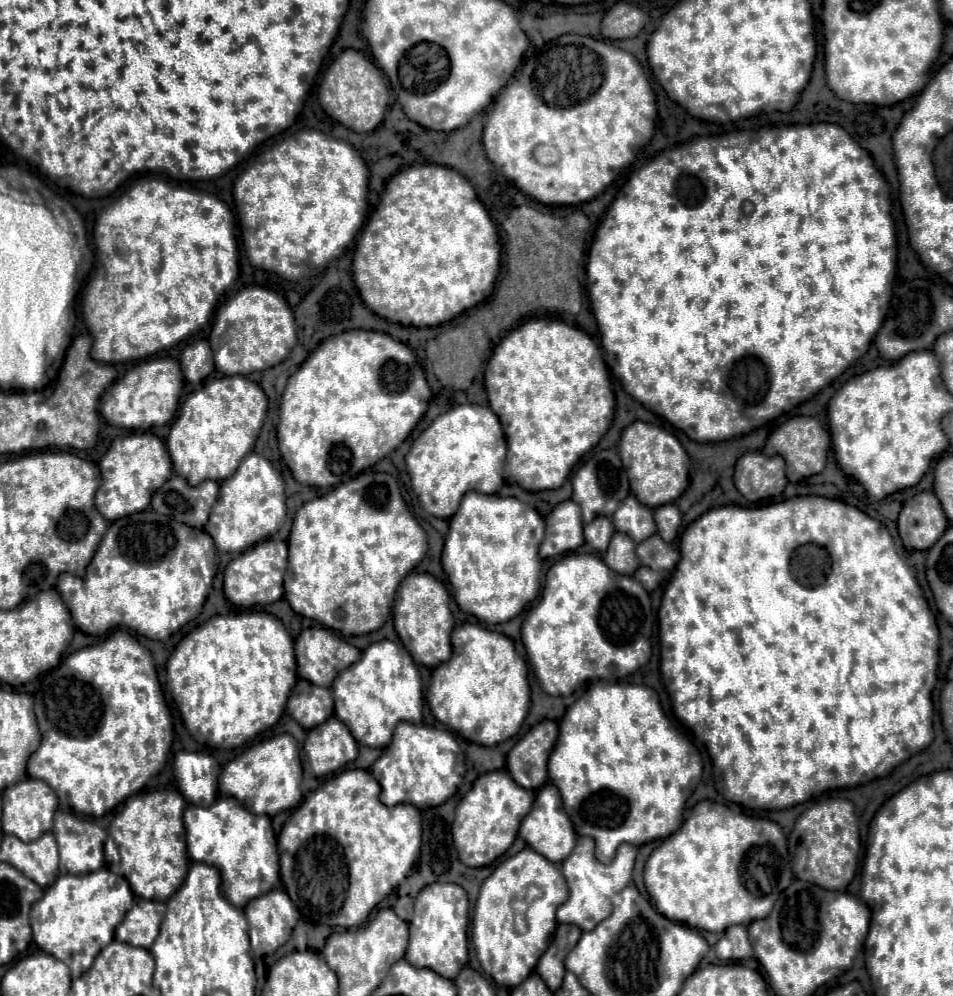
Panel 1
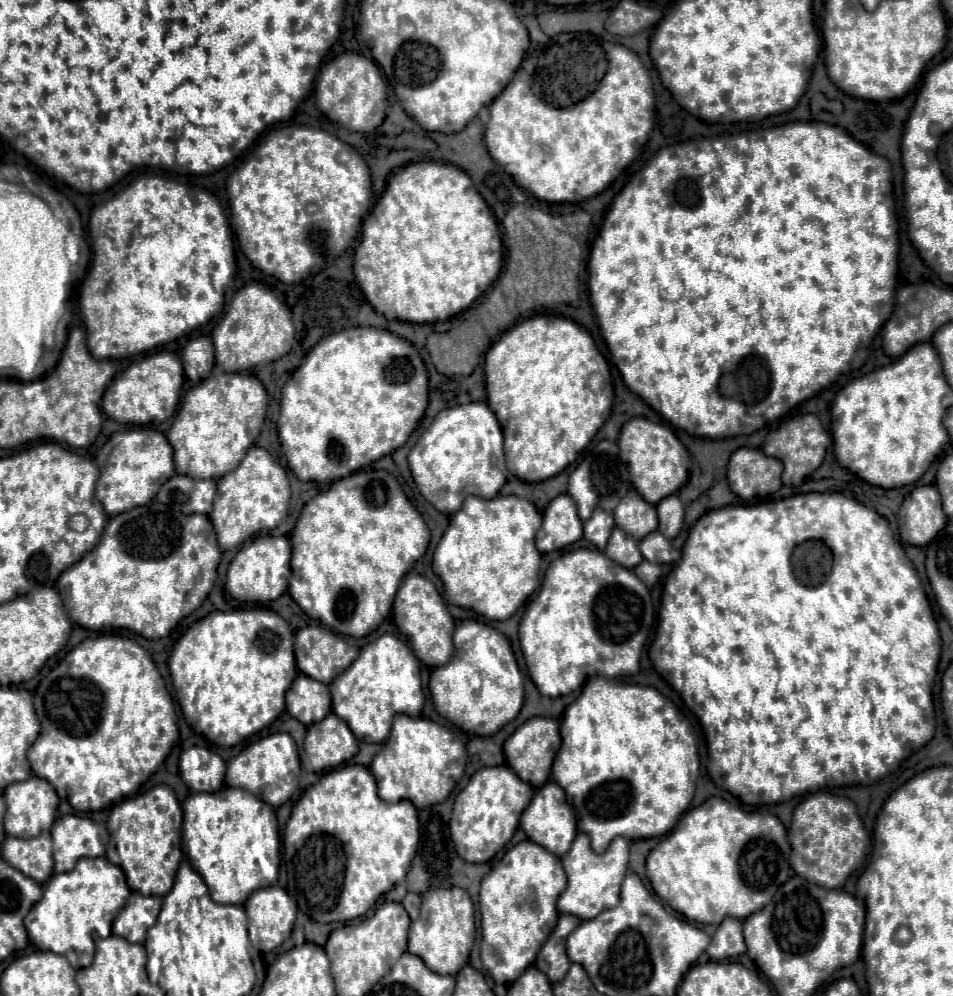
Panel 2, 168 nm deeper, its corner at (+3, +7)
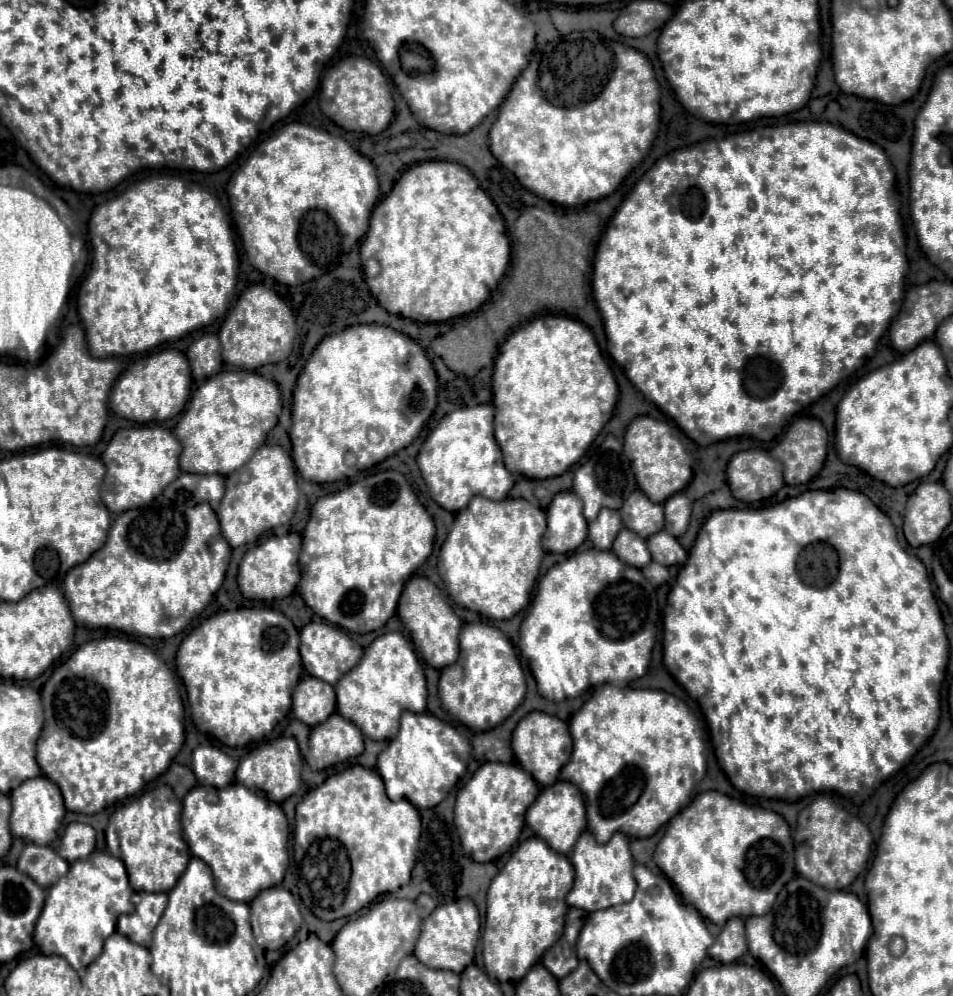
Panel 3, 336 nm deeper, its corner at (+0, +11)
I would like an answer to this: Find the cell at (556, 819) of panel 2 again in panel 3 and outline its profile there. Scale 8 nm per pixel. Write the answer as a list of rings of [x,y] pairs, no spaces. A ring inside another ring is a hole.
[[[557,781],[555,785],[545,787],[541,791],[541,795],[535,799],[535,803],[527,809],[525,821],[547,845],[551,845],[551,849],[555,849],[561,855],[569,855],[575,841],[587,827],[583,793],[579,793],[579,787],[571,785],[569,781]]]

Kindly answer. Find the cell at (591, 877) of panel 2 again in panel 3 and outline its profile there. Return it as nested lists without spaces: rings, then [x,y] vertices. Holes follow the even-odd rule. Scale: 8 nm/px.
[[[585,831],[575,843],[575,849],[571,853],[571,863],[575,867],[575,885],[567,893],[569,907],[599,911],[617,903],[631,901],[635,893],[635,879],[633,879],[633,857],[629,851],[627,835],[615,833],[611,841],[607,841],[605,845],[599,845],[595,837],[589,831]]]

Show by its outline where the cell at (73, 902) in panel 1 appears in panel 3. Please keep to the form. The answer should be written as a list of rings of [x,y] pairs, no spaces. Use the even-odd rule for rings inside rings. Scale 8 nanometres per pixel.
[[[95,851],[91,857],[73,863],[69,873],[47,891],[45,907],[35,925],[35,943],[43,955],[61,955],[75,971],[83,971],[99,957],[105,939],[115,933],[117,917],[135,909],[131,895],[123,861],[105,851]]]

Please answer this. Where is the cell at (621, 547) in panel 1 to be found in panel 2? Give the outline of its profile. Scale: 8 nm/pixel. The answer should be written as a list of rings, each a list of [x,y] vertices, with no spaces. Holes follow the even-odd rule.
[[[618,527],[612,531],[604,553],[608,559],[612,559],[618,565],[624,565],[626,569],[634,569],[644,559],[638,549],[638,541],[634,537],[628,537],[628,533],[624,533]]]

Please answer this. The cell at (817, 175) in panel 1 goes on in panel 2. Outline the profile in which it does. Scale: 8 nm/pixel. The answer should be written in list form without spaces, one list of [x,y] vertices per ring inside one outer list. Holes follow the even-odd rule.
[[[794,121],[716,139],[694,139],[660,149],[616,195],[604,217],[600,235],[592,243],[588,261],[590,303],[614,365],[620,369],[628,389],[640,395],[674,427],[680,427],[694,437],[724,439],[750,435],[762,429],[764,423],[784,417],[790,409],[816,395],[844,371],[862,367],[862,349],[874,339],[876,331],[894,308],[898,234],[892,193],[890,163],[870,149],[866,151],[844,127],[822,121]],[[700,177],[710,177],[712,189],[698,189],[696,181]]]

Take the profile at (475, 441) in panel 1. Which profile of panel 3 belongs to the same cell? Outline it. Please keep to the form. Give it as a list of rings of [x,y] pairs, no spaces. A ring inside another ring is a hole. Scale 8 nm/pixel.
[[[487,403],[455,409],[445,415],[423,443],[417,463],[431,497],[451,513],[465,509],[467,501],[475,495],[501,501],[513,487],[513,475],[507,471],[493,437],[493,407]]]

